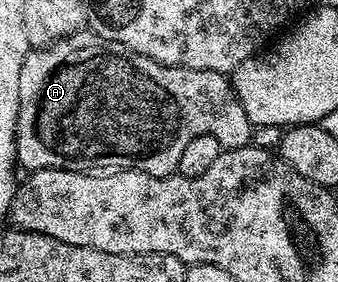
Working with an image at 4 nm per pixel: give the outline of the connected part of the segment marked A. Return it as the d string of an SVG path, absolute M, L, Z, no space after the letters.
M77 31L77 32L75 32L75 33L72 33L72 34L70 34L70 36L68 36L68 37L64 37L64 38L62 38L62 40L60 40L60 41L55 41L55 42L54 42L54 44L52 44L52 45L45 45L45 46L43 46L43 47L36 47L36 48L33 48L33 49L32 49L32 50L31 50L31 52L29 52L29 54L28 54L28 58L27 58L27 59L26 59L26 60L24 60L24 62L23 62L23 63L22 63L22 71L21 71L21 72L20 72L20 74L19 74L19 75L18 75L18 127L17 127L17 128L16 128L16 160L17 160L17 162L18 162L18 165L19 165L19 168L20 168L20 169L21 169L21 170L24 170L24 171L35 171L35 170L37 170L37 169L69 169L69 170L70 170L70 171L78 171L78 172L79 172L79 173L83 173L83 172L85 172L85 170L87 170L87 169L88 169L88 168L89 168L89 167L96 167L96 166L92 166L92 165L104 165L104 166L100 166L100 167L103 167L103 168L104 168L104 169L105 169L105 170L108 170L108 171L115 171L115 170L117 170L117 169L137 169L137 170L138 170L138 171L142 171L142 172L143 172L143 173L145 173L145 174L146 174L146 175L150 175L150 176L151 176L151 177L170 177L170 176L173 176L173 174L175 174L175 173L176 173L176 172L177 172L177 170L178 170L178 159L182 159L182 151L183 151L183 149L185 149L185 148L186 148L186 143L190 143L190 139L198 139L198 135L214 135L214 139L218 139L218 143L219 143L219 144L220 144L220 148L221 148L221 150L226 150L226 149L240 149L240 148L241 148L241 147L242 147L242 146L243 146L243 145L246 145L246 144L249 144L249 142L251 142L251 141L252 141L252 140L253 140L253 137L254 137L254 126L253 126L253 123L252 123L252 121L251 121L251 120L250 120L250 118L249 118L249 117L248 117L248 116L247 116L247 115L246 115L246 111L242 111L242 103L241 103L241 102L240 102L240 100L239 100L239 99L238 99L238 95L237 95L237 94L236 94L236 93L235 93L235 91L233 91L233 90L232 90L232 82L231 82L231 80L229 80L229 78L228 78L228 77L227 77L227 76L225 76L225 74L222 74L222 73L219 73L219 72L218 72L218 71L198 71L198 70L197 70L197 69L184 69L184 68L182 68L182 67L181 67L181 66L180 66L180 65L163 65L163 64L162 64L162 63L158 63L158 62L157 62L157 61L155 61L155 60L154 60L154 59L150 59L150 58L149 58L149 57L147 57L147 56L146 56L146 55L138 55L138 51L130 51L130 47L122 47L122 43L114 43L114 42L113 42L113 41L111 41L111 40L110 40L110 39L102 39L102 35L98 35L98 34L97 34L97 33L94 33L94 32L91 32L91 31Z

